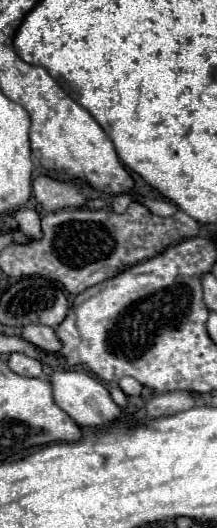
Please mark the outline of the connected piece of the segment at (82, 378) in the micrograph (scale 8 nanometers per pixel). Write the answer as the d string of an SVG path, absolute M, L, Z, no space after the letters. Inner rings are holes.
M53 371L49 375L49 383L53 389L53 399L55 403L81 427L101 427L111 423L121 415L121 407L113 403L109 391L93 379L89 373L83 371Z

